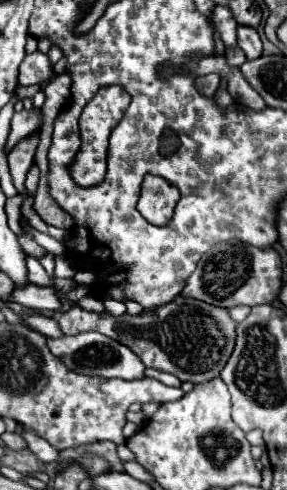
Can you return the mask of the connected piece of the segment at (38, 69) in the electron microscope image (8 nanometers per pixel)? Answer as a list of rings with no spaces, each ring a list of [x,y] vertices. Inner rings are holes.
[[[34,51],[24,57],[20,65],[20,75],[18,75],[18,85],[40,85],[52,79],[52,65],[48,57],[40,51]]]

